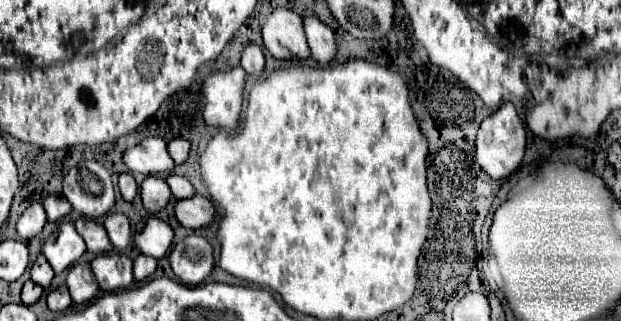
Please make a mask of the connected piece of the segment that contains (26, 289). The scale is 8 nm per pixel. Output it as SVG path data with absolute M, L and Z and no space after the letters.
M27 281L27 283L23 285L23 293L21 293L21 301L23 301L25 305L31 305L31 303L39 301L41 293L43 293L43 289L41 289L41 287L37 285L37 283L33 283L33 281Z

